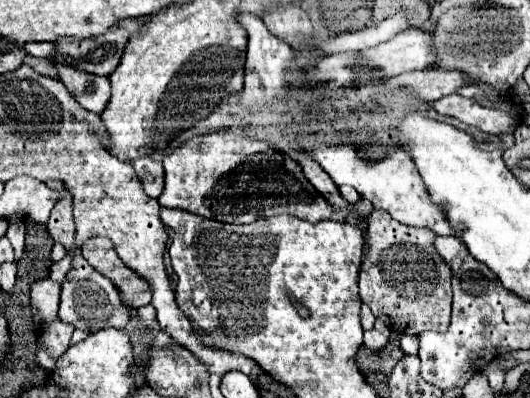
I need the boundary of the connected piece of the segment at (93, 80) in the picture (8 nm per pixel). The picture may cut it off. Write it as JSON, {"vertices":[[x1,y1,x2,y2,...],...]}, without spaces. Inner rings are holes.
{"vertices":[[58,65,56,69,60,73,60,81,84,109,90,109,96,115,100,115,106,109,106,103,110,101,108,77,76,73,76,69,64,65]]}

